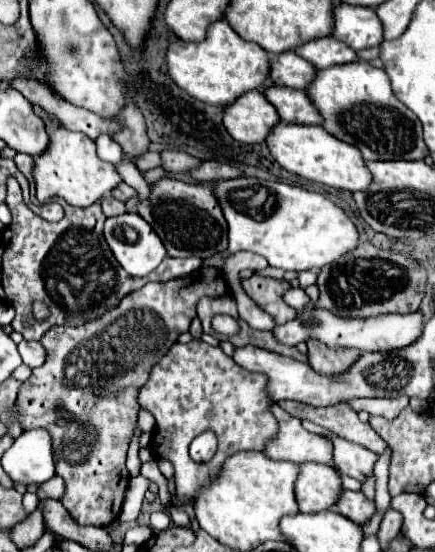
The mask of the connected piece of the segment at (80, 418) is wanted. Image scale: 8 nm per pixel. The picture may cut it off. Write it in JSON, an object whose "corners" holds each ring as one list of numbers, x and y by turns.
{"corners":[[202,266,184,278,148,282,144,288,124,296,116,308,96,320,90,320,88,324,54,326,42,336,40,342,46,348,48,356,40,368,32,370,32,376,22,384,18,392,18,422,22,430,46,428,50,432,56,474,62,476,66,484,66,492,60,502,80,526,106,526,118,520,130,478,126,470,126,452,134,436,136,414,140,408,136,390,146,384,152,366,168,352,178,336,182,332,188,332,192,320,196,318,196,304,200,298,226,294,232,294,232,290,224,278,224,272,218,268]]}

